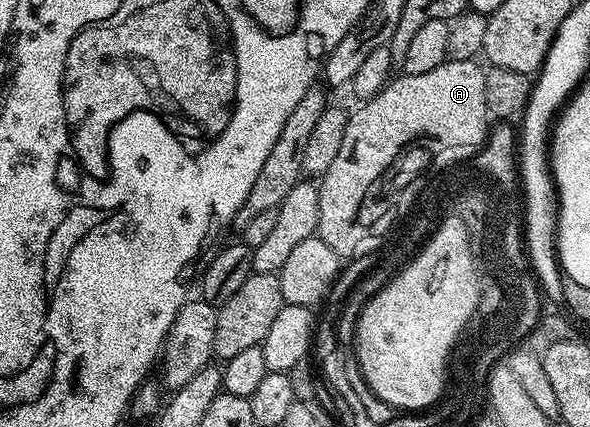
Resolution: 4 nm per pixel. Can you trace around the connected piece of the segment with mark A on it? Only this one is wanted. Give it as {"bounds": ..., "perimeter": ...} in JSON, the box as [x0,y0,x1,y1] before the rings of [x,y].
{"bounds":[316,60,488,259],"perimeter":[[[447,60],[424,75],[398,75],[371,101],[361,102],[363,109],[359,121],[347,120],[340,151],[332,159],[332,167],[322,174],[318,185],[320,215],[316,236],[324,239],[340,259],[350,259],[354,242],[352,222],[354,209],[366,193],[366,185],[382,173],[382,165],[398,153],[402,141],[410,141],[414,133],[434,133],[454,141],[454,151],[474,151],[487,140],[488,114],[484,103],[484,69],[477,60]]]}

